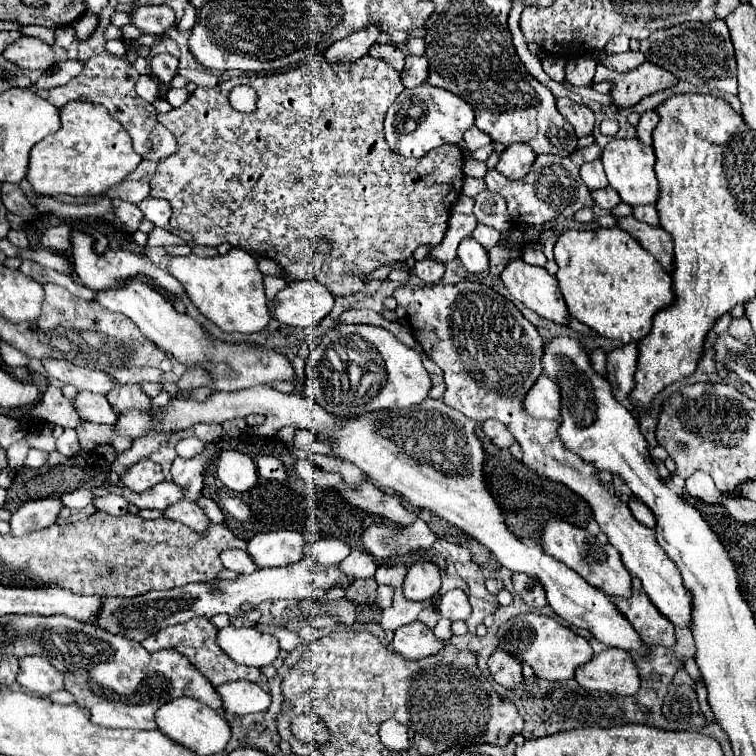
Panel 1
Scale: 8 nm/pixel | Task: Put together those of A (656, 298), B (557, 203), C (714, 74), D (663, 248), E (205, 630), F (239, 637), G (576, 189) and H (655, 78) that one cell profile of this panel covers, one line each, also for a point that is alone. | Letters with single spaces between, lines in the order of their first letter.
A
B G
C
D
E
F
H

